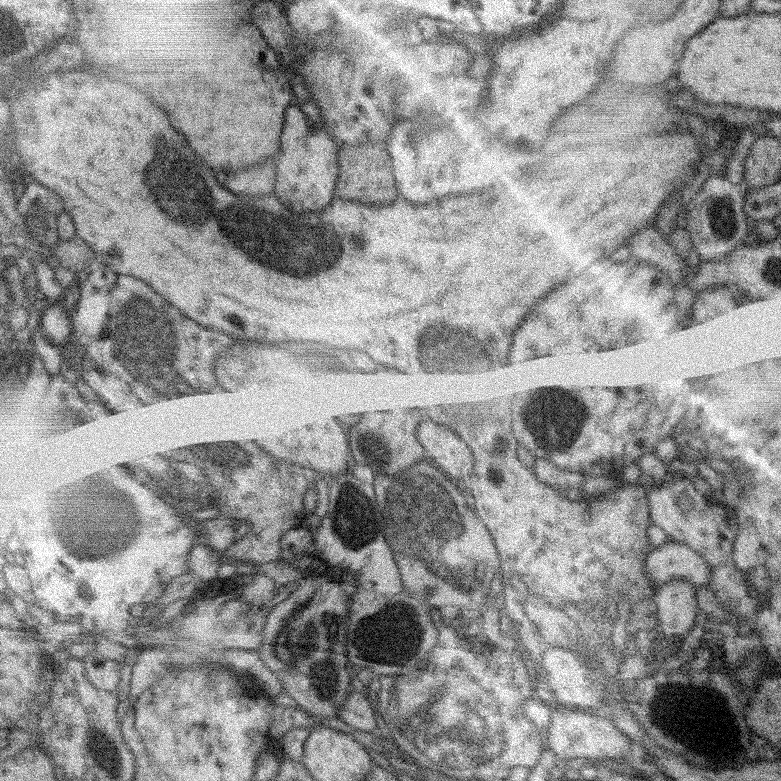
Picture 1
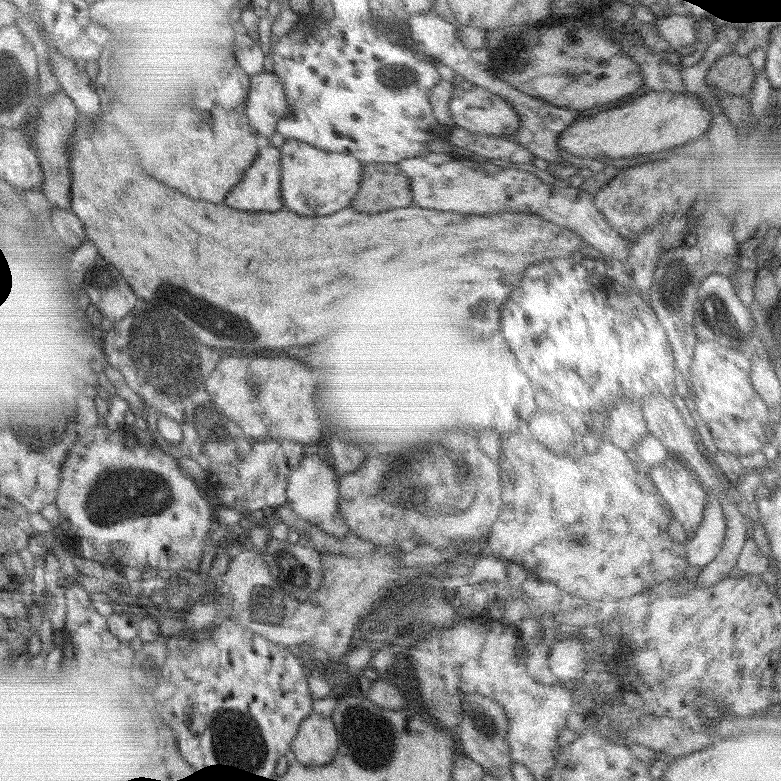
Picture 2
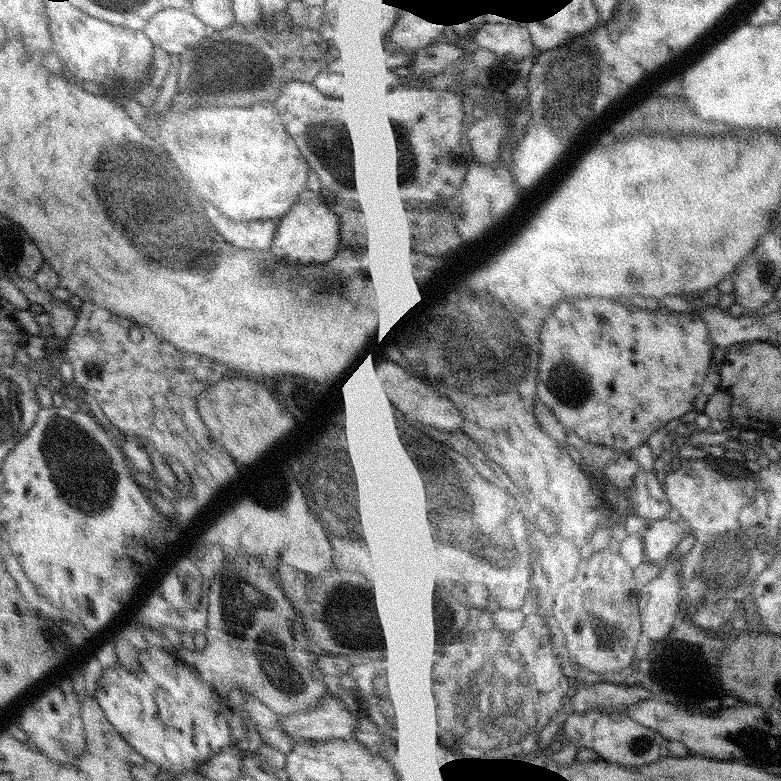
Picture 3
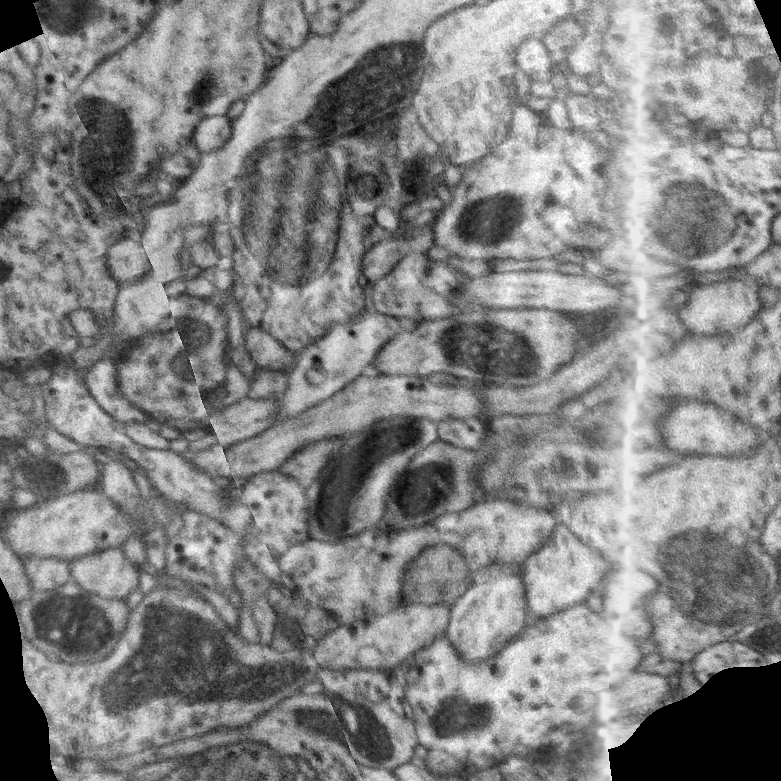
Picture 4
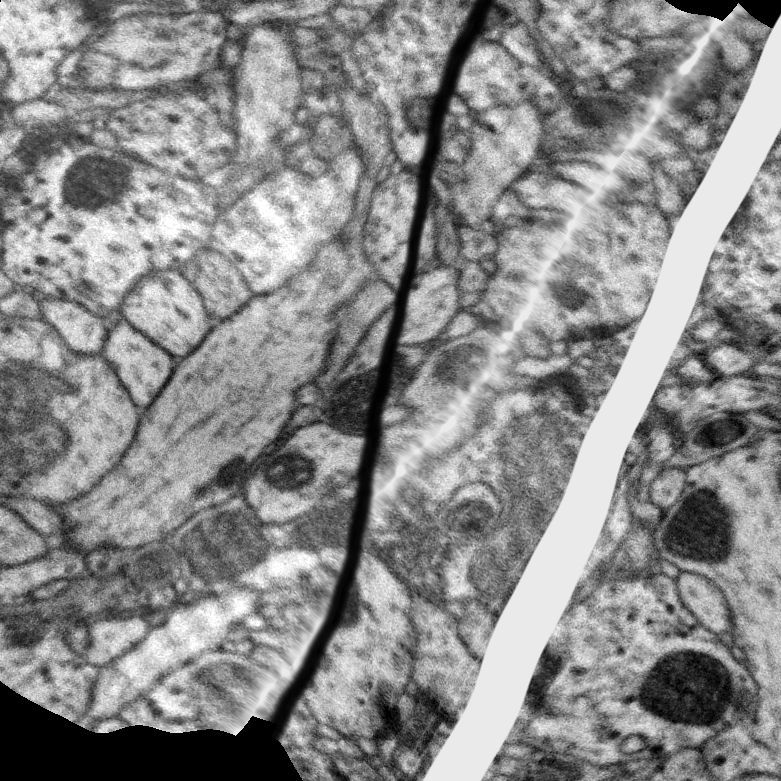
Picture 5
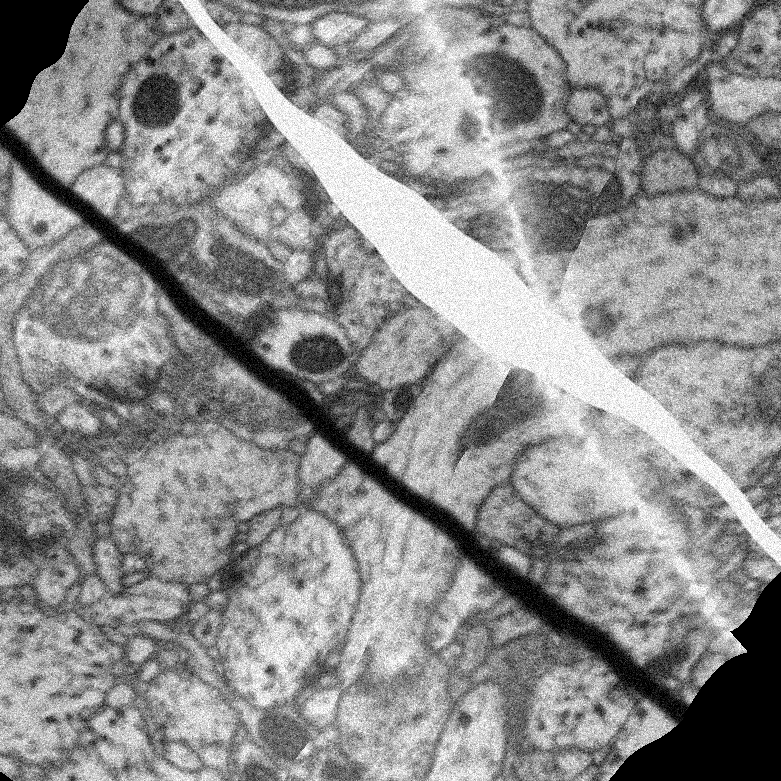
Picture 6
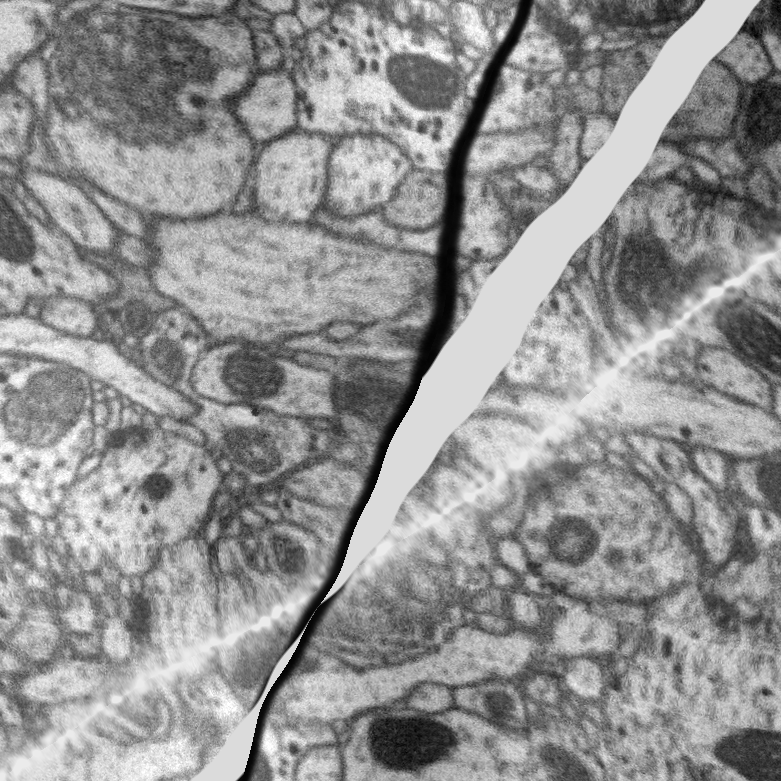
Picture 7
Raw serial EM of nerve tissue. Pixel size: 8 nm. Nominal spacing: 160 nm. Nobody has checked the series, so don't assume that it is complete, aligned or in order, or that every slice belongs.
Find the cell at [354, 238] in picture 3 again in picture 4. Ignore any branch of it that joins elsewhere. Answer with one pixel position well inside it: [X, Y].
[436, 573]

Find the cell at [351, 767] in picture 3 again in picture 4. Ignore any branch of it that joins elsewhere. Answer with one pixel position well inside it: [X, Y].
[281, 19]

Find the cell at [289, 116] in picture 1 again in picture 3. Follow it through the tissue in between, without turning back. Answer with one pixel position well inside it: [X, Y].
[309, 237]

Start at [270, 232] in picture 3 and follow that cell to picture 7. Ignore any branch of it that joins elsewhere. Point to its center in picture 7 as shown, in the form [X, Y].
[292, 176]

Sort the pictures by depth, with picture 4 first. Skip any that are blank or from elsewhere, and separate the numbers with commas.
4, 7, 5, 2, 6, 1, 3

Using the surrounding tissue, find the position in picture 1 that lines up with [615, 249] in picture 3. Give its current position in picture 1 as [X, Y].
[577, 230]

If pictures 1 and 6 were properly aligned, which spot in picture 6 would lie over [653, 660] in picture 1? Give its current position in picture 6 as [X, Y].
[72, 492]

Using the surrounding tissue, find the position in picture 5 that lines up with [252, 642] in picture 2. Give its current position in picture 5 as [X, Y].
[572, 632]

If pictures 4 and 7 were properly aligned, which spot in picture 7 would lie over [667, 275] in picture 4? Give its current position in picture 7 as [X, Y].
[103, 365]

